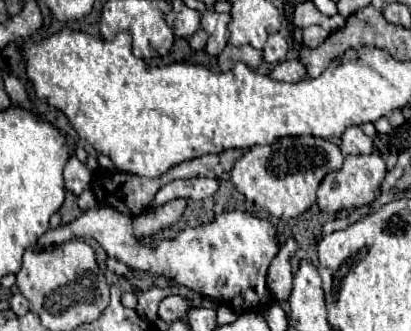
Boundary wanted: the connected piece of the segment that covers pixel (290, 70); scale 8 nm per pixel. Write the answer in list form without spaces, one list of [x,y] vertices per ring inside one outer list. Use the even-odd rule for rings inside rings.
[[[299,59],[293,61],[281,61],[279,65],[275,65],[275,69],[271,71],[271,77],[277,81],[289,81],[289,83],[297,83],[307,75],[305,65]]]

